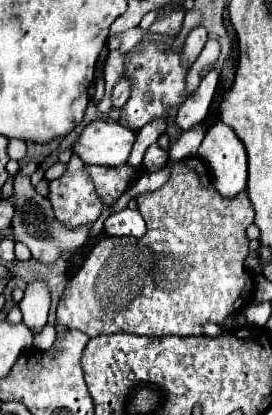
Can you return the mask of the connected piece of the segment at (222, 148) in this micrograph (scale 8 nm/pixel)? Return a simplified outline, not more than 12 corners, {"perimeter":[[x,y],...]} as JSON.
{"perimeter":[[228,125],[206,133],[198,157],[212,187],[246,189],[246,149]]}

